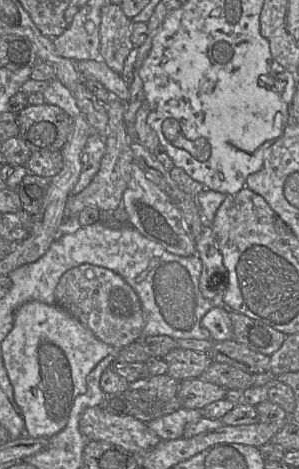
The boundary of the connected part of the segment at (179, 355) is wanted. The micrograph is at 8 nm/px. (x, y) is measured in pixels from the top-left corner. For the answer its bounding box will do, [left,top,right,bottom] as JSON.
[163,348,213,381]

